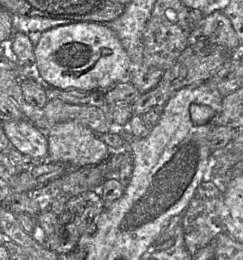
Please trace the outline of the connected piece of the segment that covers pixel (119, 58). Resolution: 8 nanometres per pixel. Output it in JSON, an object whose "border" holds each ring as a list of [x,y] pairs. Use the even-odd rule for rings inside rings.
{"border":[[[74,22],[44,31],[34,48],[35,64],[43,82],[51,87],[106,92],[117,83],[130,82],[130,58],[116,33],[103,23]]]}

